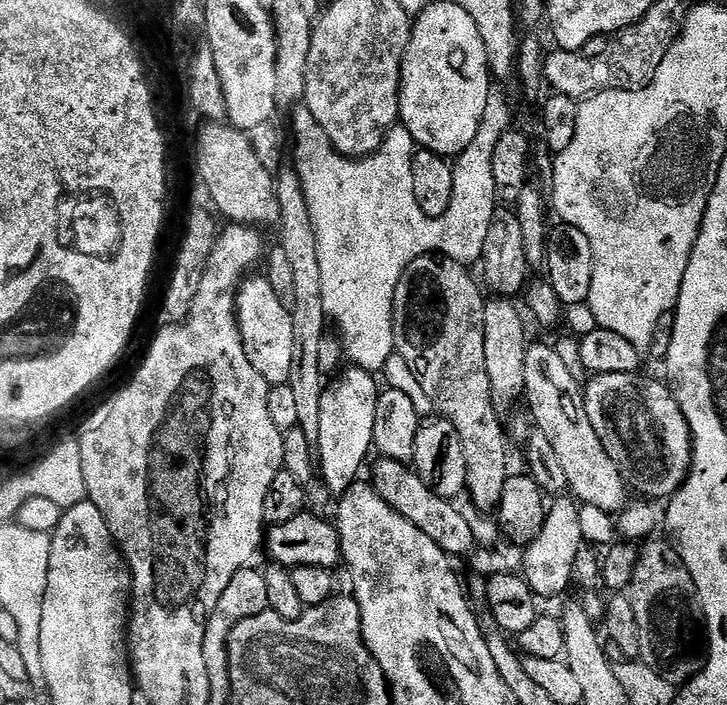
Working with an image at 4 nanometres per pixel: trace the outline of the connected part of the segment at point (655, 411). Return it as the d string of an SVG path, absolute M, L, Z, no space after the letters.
M593 375L583 385L586 412L610 458L631 479L636 479L637 486L644 491L641 493L648 498L671 498L692 469L692 430L671 387L642 375Z

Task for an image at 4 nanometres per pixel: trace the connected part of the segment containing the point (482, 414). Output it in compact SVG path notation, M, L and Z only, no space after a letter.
M429 254L427 256L419 256L419 258L417 258L414 262L410 262L410 266L406 266L406 270L402 274L402 282L398 282L398 290L394 290L394 338L396 339L396 352L402 358L406 358L406 362L410 362L410 366L412 367L413 372L415 372L416 376L422 382L422 386L426 390L426 394L430 394L433 405L435 405L435 407L439 409L439 411L441 408L441 410L444 411L441 412L443 419L454 422L454 426L458 426L458 434L462 434L462 446L466 450L466 466L468 467L468 487L466 489L467 495L472 495L472 500L477 504L478 507L492 508L492 510L496 510L499 509L502 492L510 475L510 469L508 469L508 444L510 445L510 440L506 435L505 421L499 416L498 413L496 413L496 407L494 406L494 402L492 401L492 391L490 390L490 374L486 374L486 330L484 329L484 301L486 299L486 296L485 293L480 293L481 285L478 283L478 280L478 285L476 285L475 278L472 277L468 272L471 271L469 271L469 269L465 267L465 265L461 264L459 260L455 260L455 258L450 254Z

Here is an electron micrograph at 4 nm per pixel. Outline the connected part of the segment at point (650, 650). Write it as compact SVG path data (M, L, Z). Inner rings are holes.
M660 538L649 539L643 545L645 548L639 549L640 561L630 585L630 597L641 631L641 657L643 663L655 665L661 676L683 682L704 669L706 632L699 619L692 620L691 600L696 596L696 583L692 581L690 570L667 539L656 539Z

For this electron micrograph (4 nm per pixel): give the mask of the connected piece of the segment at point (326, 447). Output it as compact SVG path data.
M355 366L345 367L332 379L327 381L322 394L318 438L314 444L318 449L318 466L322 468L325 486L335 494L343 494L350 485L357 483L359 476L356 475L363 470L364 463L365 468L369 463L368 451L371 453L374 448L374 414L378 414L378 398L382 388L373 373Z

